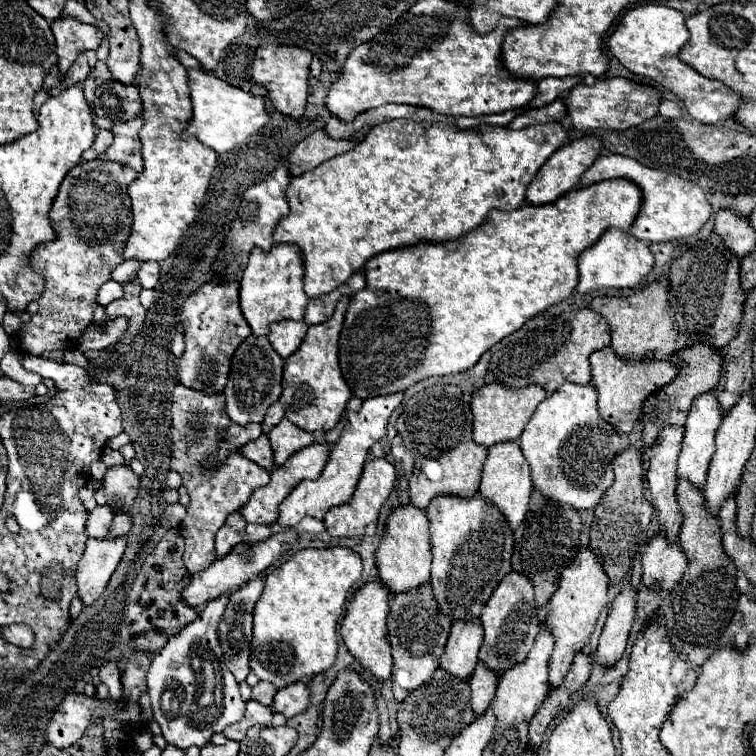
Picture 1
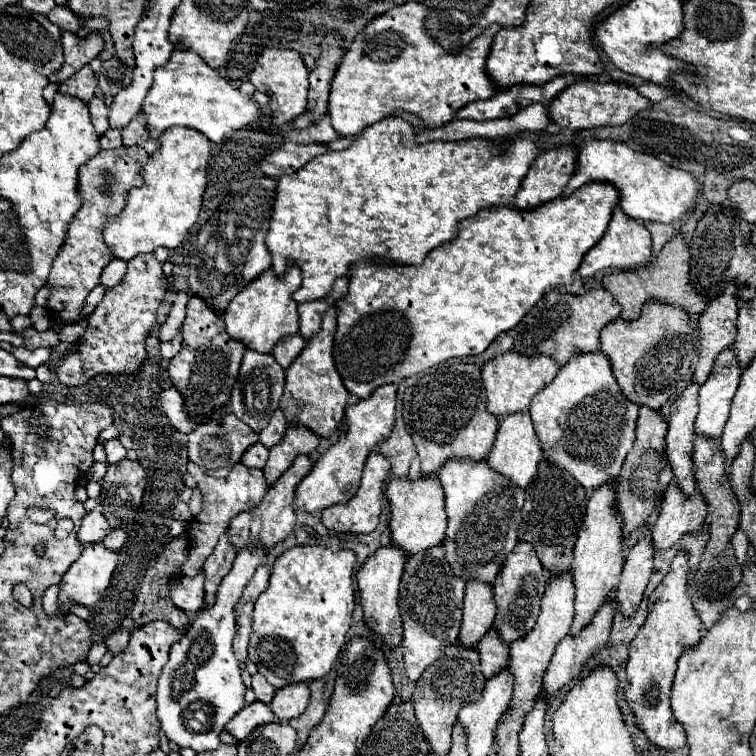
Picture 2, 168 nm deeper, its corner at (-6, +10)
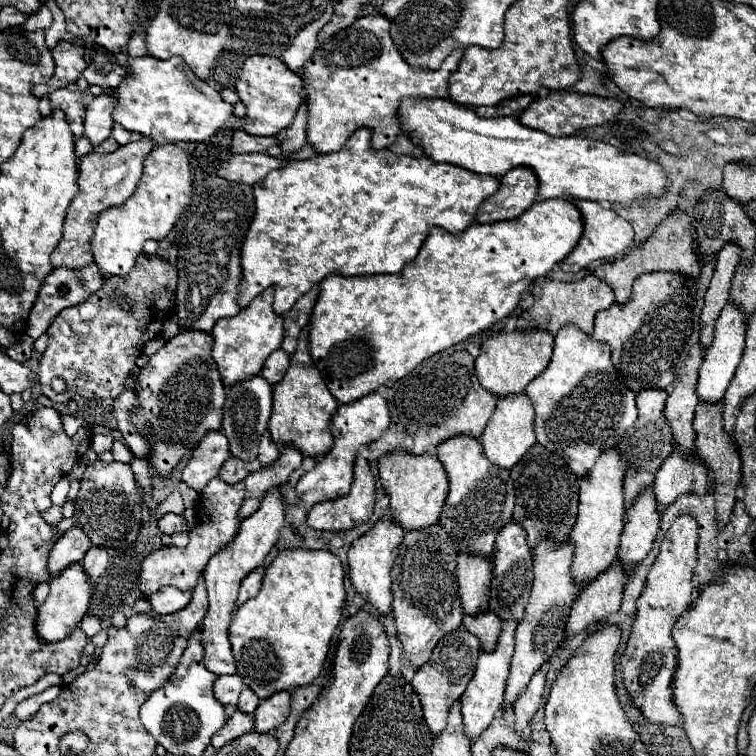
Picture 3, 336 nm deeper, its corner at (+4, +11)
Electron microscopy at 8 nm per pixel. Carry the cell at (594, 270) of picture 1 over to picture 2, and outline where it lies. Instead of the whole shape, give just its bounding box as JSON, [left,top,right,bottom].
[579,207,651,277]

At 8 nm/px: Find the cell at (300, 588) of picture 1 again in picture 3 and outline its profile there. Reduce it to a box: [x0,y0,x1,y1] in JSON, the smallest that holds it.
[229,550,345,700]

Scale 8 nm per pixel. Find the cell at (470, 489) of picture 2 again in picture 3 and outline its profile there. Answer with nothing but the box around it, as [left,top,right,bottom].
[435,436,515,556]

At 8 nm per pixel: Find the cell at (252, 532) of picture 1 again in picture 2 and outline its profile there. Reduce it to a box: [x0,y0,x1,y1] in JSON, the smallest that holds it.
[157,545,267,753]

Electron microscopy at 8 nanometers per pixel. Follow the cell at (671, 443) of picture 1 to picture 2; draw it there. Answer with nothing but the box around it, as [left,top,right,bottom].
[665,385,699,497]

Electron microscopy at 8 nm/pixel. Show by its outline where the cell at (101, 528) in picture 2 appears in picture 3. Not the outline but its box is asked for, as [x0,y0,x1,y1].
[49,526,91,580]

